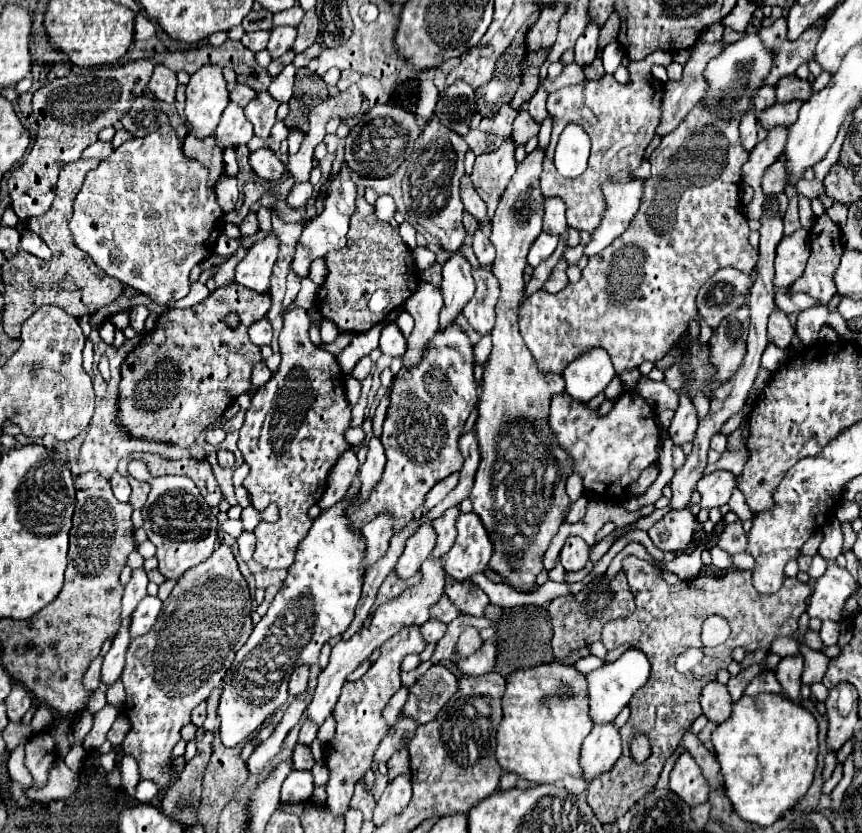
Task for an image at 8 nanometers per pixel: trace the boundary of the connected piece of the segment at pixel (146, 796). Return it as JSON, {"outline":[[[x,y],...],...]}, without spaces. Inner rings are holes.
{"outline":[[[142,780],[142,782],[138,782],[138,786],[136,786],[134,798],[136,798],[138,802],[150,802],[156,794],[158,794],[158,788],[156,788],[152,782]]]}

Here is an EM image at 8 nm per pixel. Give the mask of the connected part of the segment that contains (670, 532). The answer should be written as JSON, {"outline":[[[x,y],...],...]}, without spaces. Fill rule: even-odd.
{"outline":[[[688,508],[670,510],[662,520],[658,520],[648,530],[648,536],[660,550],[682,552],[692,542],[694,528],[696,528],[696,516]]]}

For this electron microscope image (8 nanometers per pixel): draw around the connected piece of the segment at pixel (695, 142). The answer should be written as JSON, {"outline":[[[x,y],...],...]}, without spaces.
{"outline":[[[698,104],[684,120],[682,124],[666,134],[660,142],[660,146],[652,152],[652,174],[644,184],[644,198],[640,204],[638,214],[634,216],[634,220],[630,222],[628,230],[616,238],[610,246],[606,246],[598,256],[588,258],[586,268],[582,270],[582,278],[576,284],[568,284],[564,290],[550,294],[546,290],[538,290],[536,294],[532,294],[528,300],[522,302],[520,306],[520,332],[524,336],[524,342],[528,346],[528,350],[532,352],[534,360],[538,362],[538,370],[542,372],[552,372],[552,374],[562,374],[564,368],[582,352],[586,352],[592,346],[602,346],[608,350],[612,364],[616,368],[616,372],[624,372],[624,370],[634,370],[638,368],[644,360],[656,362],[660,358],[664,358],[664,354],[676,344],[676,340],[688,330],[688,322],[692,318],[698,316],[698,306],[696,306],[696,296],[700,286],[710,280],[710,276],[714,276],[714,272],[722,270],[722,268],[736,268],[744,274],[752,274],[756,260],[758,260],[758,250],[754,246],[750,246],[748,242],[748,222],[744,216],[744,208],[742,208],[742,200],[740,200],[740,168],[742,164],[748,160],[748,152],[742,148],[740,144],[740,136],[738,136],[738,122],[742,116],[734,116],[734,120],[722,120],[722,116],[718,116],[718,112],[714,112],[712,108],[706,108],[702,104]]]}

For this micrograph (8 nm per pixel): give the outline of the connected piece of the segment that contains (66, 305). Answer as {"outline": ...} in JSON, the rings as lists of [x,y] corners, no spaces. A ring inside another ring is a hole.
{"outline":[[[76,160],[62,168],[56,188],[56,198],[50,206],[50,210],[44,216],[38,216],[34,220],[28,220],[28,228],[32,232],[40,234],[42,240],[52,248],[50,260],[38,260],[32,254],[14,254],[10,260],[6,260],[2,268],[2,282],[6,286],[4,292],[4,310],[2,310],[2,324],[10,338],[20,338],[20,326],[22,322],[44,304],[60,306],[62,310],[70,312],[72,316],[84,316],[92,314],[98,308],[110,304],[116,300],[116,296],[122,292],[122,284],[116,278],[110,278],[102,268],[94,264],[94,260],[76,248],[72,234],[68,230],[68,218],[72,214],[72,202],[82,188],[84,176],[88,170],[94,170],[100,164],[100,160]]]}

